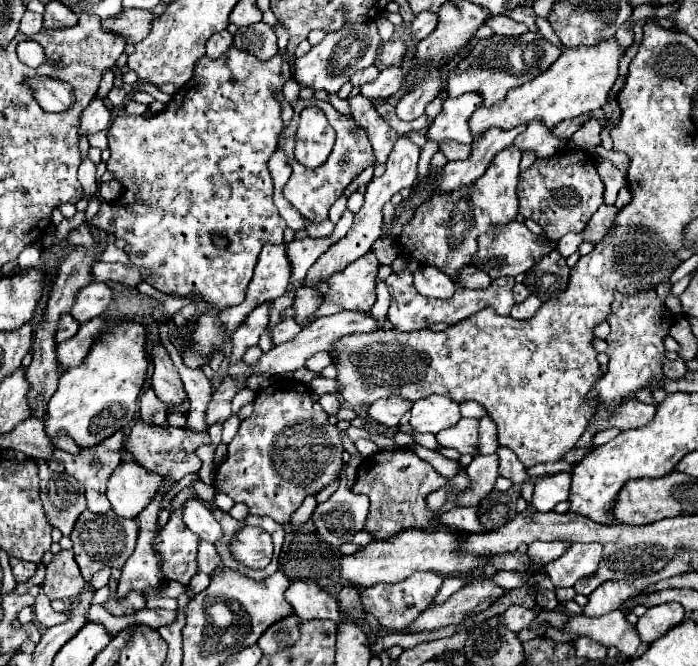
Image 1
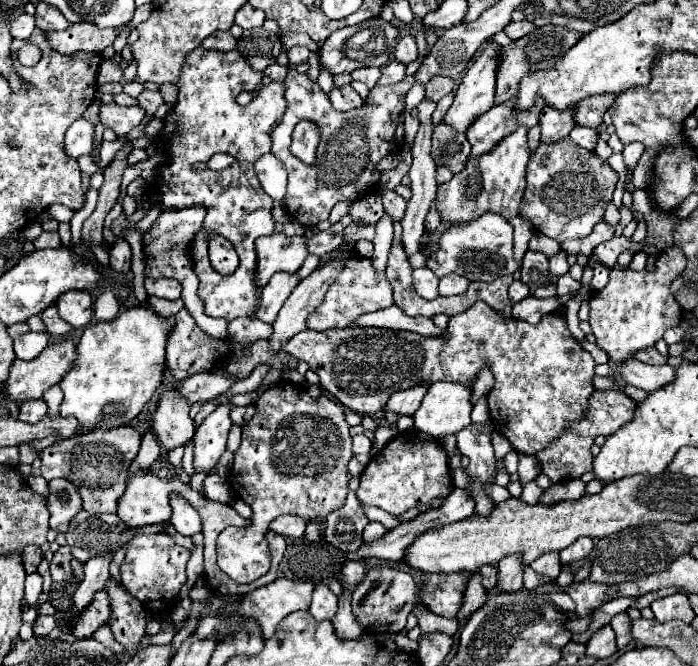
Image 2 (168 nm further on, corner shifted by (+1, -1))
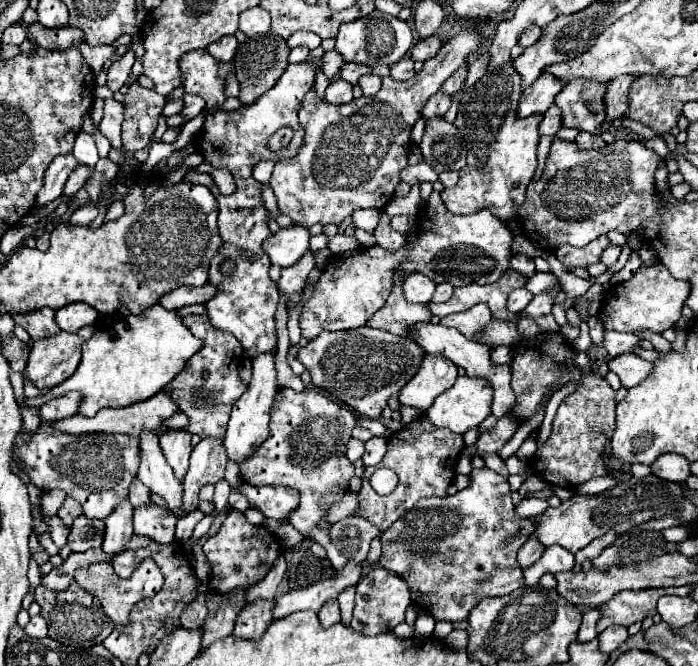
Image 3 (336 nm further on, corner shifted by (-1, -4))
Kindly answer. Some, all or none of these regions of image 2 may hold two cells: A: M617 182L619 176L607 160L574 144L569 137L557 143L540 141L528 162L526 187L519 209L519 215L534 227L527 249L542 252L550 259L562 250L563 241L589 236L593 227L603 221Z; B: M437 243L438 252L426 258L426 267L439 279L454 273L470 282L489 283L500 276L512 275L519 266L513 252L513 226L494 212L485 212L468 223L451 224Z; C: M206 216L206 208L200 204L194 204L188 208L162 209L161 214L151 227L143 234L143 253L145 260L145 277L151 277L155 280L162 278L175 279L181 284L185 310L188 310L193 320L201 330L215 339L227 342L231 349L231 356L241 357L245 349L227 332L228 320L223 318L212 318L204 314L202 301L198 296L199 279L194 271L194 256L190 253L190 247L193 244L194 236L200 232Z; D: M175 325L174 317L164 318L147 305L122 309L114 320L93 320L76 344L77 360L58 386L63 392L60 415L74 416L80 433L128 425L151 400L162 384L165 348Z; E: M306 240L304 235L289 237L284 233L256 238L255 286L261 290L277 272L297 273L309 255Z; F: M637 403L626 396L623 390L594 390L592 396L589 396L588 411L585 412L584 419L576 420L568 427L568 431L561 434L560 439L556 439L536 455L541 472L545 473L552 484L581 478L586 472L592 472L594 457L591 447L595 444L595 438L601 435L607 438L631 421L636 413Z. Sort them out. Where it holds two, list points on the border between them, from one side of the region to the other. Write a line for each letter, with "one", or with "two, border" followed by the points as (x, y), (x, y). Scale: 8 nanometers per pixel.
A: two, border (534, 231), (544, 233), (560, 243)
B: one
C: one
D: one
E: one
F: one

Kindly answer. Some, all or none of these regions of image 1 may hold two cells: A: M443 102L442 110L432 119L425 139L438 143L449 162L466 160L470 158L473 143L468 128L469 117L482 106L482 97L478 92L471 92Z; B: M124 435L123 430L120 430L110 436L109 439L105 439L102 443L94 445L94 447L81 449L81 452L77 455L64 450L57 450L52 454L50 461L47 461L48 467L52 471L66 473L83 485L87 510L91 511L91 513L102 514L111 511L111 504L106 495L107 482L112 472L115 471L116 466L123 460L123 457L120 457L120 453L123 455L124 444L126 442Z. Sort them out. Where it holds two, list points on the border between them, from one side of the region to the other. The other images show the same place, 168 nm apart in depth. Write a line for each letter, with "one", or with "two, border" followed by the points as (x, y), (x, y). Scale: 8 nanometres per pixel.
A: two, border (470, 144), (447, 139), (439, 146)
B: one

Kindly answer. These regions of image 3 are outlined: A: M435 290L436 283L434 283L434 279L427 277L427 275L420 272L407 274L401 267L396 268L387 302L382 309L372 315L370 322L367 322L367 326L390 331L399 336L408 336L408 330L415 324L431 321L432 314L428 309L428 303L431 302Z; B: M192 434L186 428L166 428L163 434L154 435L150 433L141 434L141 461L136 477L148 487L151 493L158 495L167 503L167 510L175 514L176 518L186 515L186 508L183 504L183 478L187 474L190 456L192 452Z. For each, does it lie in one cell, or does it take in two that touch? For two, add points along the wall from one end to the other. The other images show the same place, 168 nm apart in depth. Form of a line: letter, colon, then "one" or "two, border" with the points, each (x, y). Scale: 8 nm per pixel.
A: two, border (408, 274), (403, 280), (403, 294), (411, 302), (427, 304)
B: two, border (159, 435), (158, 444), (164, 459), (173, 472), (182, 480)

